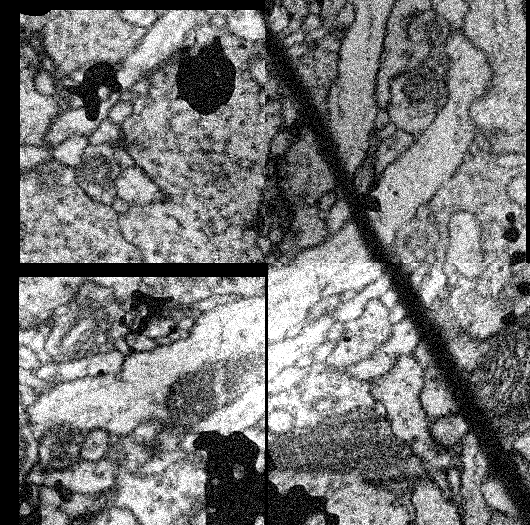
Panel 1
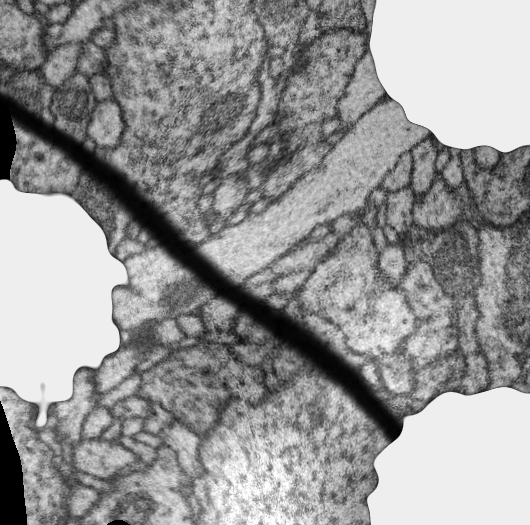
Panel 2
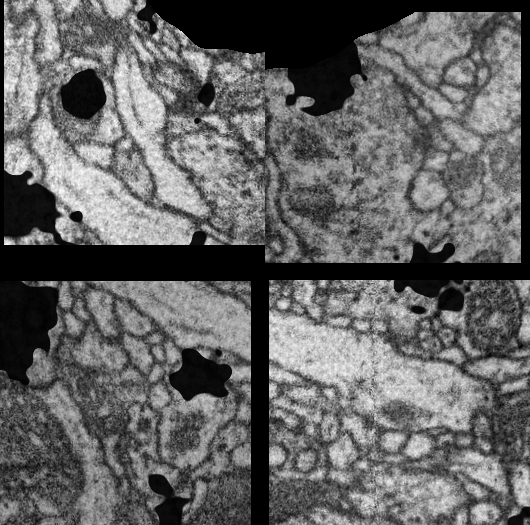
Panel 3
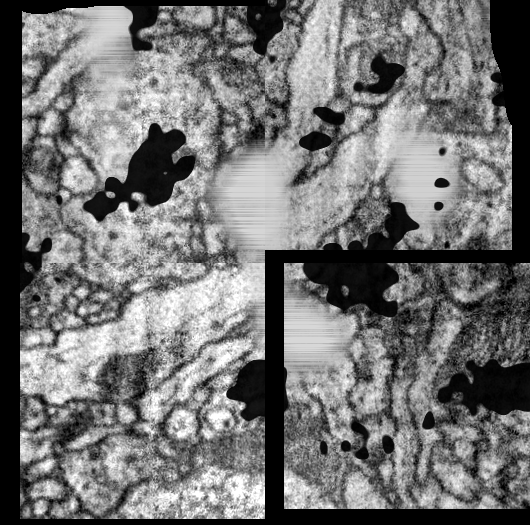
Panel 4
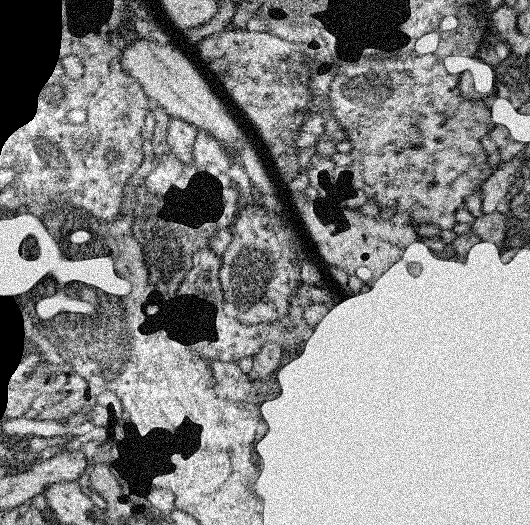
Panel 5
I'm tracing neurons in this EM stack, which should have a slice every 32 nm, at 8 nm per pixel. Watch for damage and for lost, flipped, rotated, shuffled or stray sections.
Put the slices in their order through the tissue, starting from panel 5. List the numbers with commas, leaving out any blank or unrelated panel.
5, 3, 2, 4, 1

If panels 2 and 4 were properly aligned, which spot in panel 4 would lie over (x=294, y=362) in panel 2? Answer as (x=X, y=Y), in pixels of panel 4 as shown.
(x=206, y=456)

